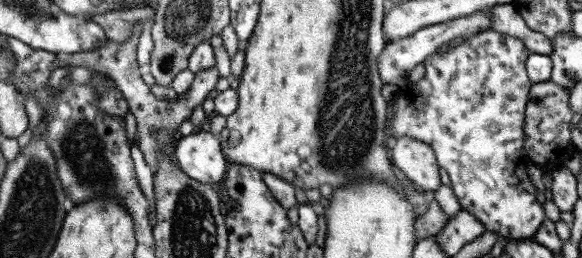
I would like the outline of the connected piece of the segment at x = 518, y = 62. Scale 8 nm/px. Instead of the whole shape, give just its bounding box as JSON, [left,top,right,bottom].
[392,29,547,239]

